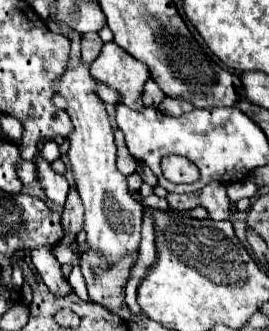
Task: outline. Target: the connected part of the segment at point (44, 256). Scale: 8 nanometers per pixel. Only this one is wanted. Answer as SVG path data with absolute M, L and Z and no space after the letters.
M44 244L44 246L36 246L30 250L30 258L32 264L36 266L42 282L54 292L54 294L68 294L72 292L68 280L60 274L60 262L56 260L56 256L52 254L52 246Z

